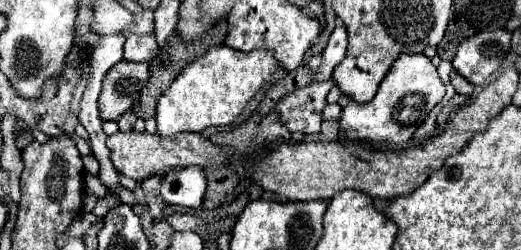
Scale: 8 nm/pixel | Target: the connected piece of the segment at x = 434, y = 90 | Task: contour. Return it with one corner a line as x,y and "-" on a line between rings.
402,53
386,77
382,79
378,93
368,103
348,101
340,115
340,135
350,141
374,141
374,143
394,143
404,145
414,131
424,123
428,113
444,97
444,83
432,65
432,61
422,53

